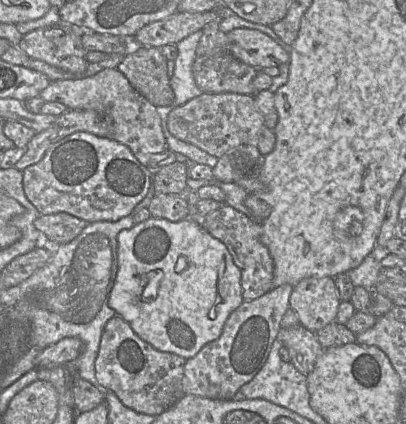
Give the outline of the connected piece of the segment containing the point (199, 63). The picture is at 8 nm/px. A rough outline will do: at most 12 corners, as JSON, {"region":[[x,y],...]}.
{"region":[[221,17],[207,23],[192,66],[203,93],[255,96],[258,70],[232,55]]}

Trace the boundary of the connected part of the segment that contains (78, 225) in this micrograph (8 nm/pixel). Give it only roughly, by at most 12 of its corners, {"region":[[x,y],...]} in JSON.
{"region":[[60,212],[33,224],[50,241],[66,244],[89,223]]}

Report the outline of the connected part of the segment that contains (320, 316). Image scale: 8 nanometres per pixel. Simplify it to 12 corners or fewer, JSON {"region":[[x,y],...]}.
{"region":[[330,276],[302,279],[289,299],[314,333],[336,321],[340,302]]}

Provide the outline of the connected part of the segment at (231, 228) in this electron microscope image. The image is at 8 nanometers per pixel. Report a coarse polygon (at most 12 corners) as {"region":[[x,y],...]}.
{"region":[[188,186],[189,219],[223,242],[241,271],[245,301],[273,287],[261,227],[229,205],[202,216]]}

